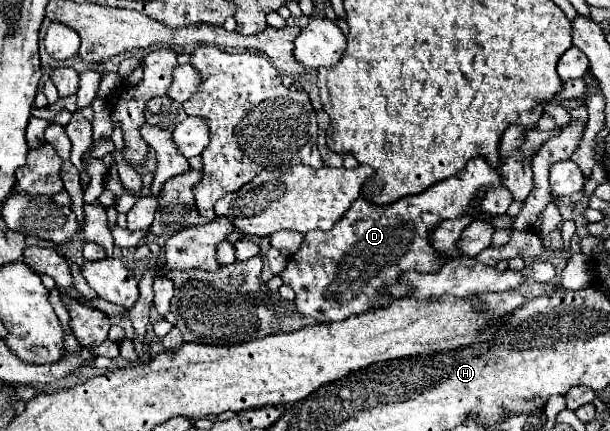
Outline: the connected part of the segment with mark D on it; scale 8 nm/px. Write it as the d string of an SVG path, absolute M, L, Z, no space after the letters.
M475 157L467 161L467 167L455 175L449 177L441 183L435 183L427 191L419 195L409 195L403 197L391 205L373 205L359 197L349 211L333 225L331 231L309 231L305 233L305 239L301 243L301 249L289 257L289 263L285 271L281 273L283 283L287 283L295 291L295 303L297 311L303 317L313 317L319 323L329 323L329 321L343 321L355 313L363 313L375 305L383 307L389 305L391 301L397 301L399 297L405 297L413 289L399 283L397 279L405 271L421 271L421 273L435 273L439 267L445 263L443 255L437 253L431 247L431 231L437 227L437 223L445 219L455 219L467 211L471 205L477 189L481 185L491 185L499 187L501 185L501 175L497 169L489 167L485 159Z

